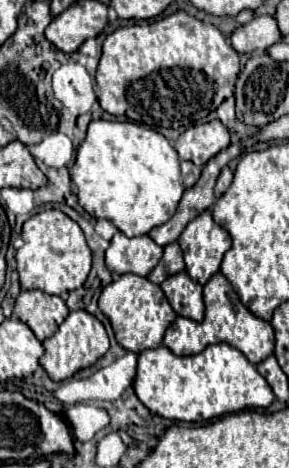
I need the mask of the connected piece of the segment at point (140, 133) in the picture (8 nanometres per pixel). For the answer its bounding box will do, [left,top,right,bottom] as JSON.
[68,121,184,237]

